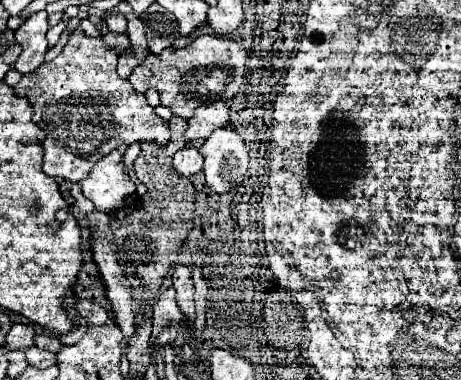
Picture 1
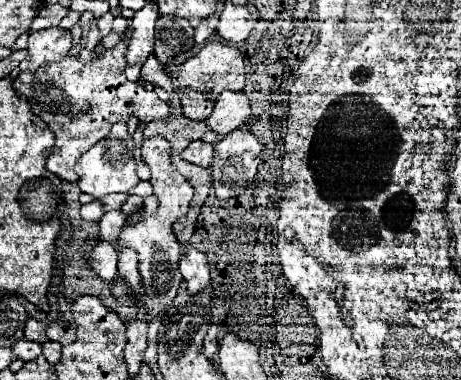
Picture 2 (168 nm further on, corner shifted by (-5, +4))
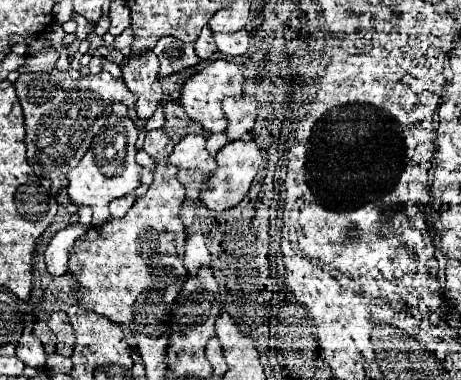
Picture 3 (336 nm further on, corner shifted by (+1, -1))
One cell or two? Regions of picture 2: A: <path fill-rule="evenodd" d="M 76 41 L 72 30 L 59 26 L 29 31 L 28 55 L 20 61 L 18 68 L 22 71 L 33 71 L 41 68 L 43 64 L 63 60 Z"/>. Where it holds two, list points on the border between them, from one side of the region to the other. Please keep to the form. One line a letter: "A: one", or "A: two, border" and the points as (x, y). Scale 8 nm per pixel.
A: one

